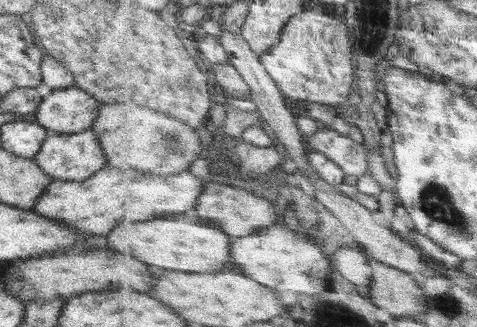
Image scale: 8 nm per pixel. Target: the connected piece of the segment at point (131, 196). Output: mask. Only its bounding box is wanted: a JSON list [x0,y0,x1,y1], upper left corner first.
[32,166,208,238]

